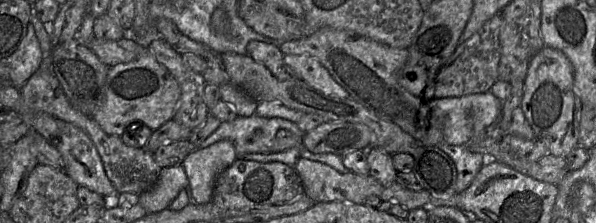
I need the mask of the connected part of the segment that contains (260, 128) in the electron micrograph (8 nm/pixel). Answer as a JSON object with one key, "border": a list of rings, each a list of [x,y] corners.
{"border":[[[255,113],[247,117],[238,116],[232,121],[221,122],[219,127],[199,144],[199,148],[206,148],[217,141],[227,139],[234,144],[237,157],[248,153],[282,152],[276,151],[275,145],[275,136],[281,129],[288,130],[296,135],[301,134],[296,123],[280,117],[264,118]]]}

